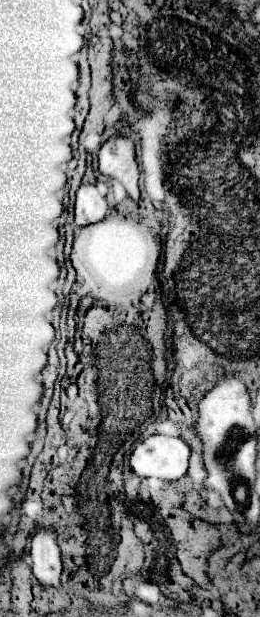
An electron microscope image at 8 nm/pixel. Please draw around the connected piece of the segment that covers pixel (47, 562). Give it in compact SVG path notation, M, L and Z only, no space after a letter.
M37 527L37 531L29 539L29 557L39 583L61 589L61 551L53 529Z

